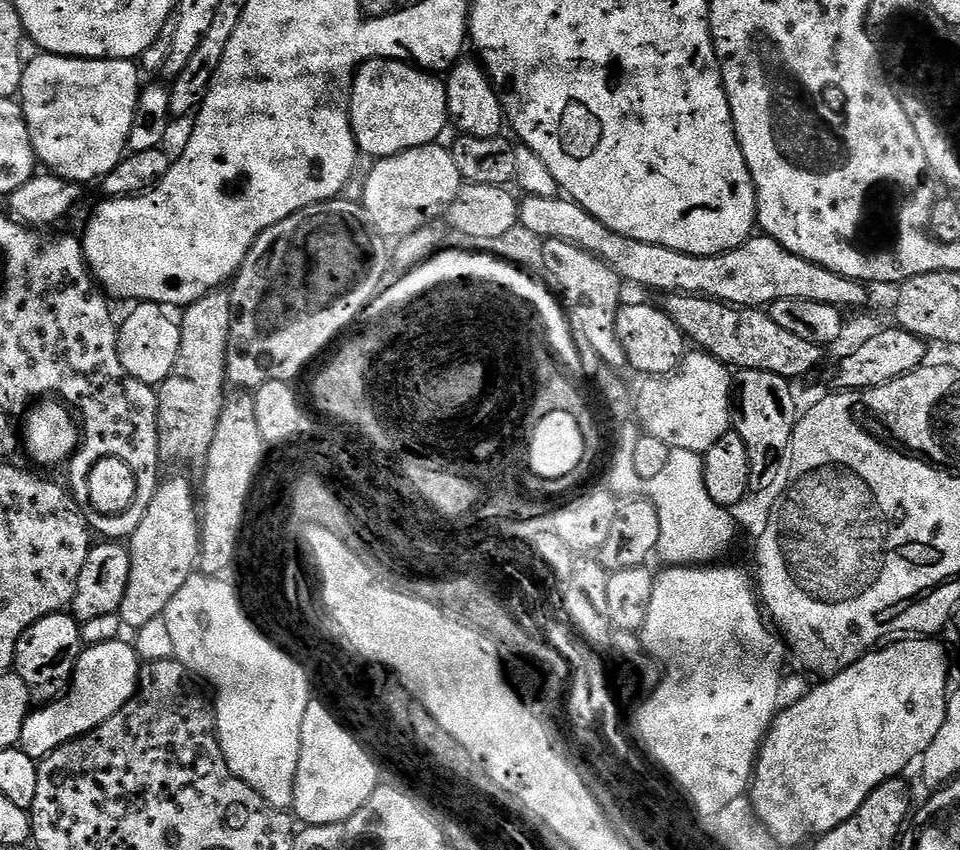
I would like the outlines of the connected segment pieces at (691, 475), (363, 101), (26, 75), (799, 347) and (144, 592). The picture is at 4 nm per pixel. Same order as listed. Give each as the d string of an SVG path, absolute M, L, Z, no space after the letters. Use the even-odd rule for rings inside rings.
M673 448L670 462L666 462L665 468L654 479L647 481L646 488L647 499L652 500L658 510L660 537L655 555L661 556L665 565L708 566L724 558L731 550L732 543L736 540L736 520L729 509L718 506L718 502L714 502L714 498L710 496L710 490L706 488L704 481L704 457L701 453Z
M367 60L360 65L356 78L352 82L352 101L348 103L348 113L352 123L352 133L356 147L371 158L397 156L406 150L421 148L427 144L437 143L449 127L447 110L447 90L443 79L435 80L435 75L421 70L408 62L399 60Z
M45 52L36 55L40 56L24 65L18 96L37 159L50 167L47 169L51 173L79 184L102 180L127 153L130 128L142 91L138 64L133 60L87 60Z
M668 294L663 300L664 311L674 318L685 337L732 370L766 370L792 382L795 376L814 371L820 359L826 356L821 345L806 342L806 338L798 338L798 334L790 334L790 330L782 330L782 326L778 326L778 322L774 322L767 311L759 308L737 308L721 300L691 294Z
M176 476L173 480L166 481L165 484L163 481L163 483L157 487L154 498L149 502L146 514L140 519L140 523L131 529L130 537L131 536L132 541L127 541L126 544L128 553L130 554L130 582L126 586L126 598L122 598L122 606L120 607L118 615L121 625L123 625L125 629L129 628L129 630L135 630L142 626L146 626L146 622L150 622L154 618L165 615L168 610L170 598L174 598L174 594L178 594L178 590L182 590L182 586L188 583L189 580L193 579L194 573L197 571L198 561L200 558L200 524L198 523L198 500L197 497L196 500L192 497L191 482L184 476Z

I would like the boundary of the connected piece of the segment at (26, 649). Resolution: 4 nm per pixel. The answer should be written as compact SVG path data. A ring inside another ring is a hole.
M67 611L55 612L34 622L34 626L30 626L20 635L14 672L31 689L33 697L56 698L65 691L82 651L81 627L81 621Z

